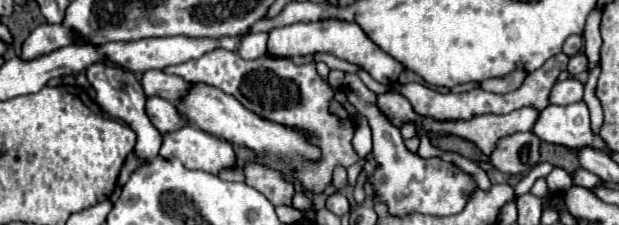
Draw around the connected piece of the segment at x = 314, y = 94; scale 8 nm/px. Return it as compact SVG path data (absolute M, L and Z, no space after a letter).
M215 49L201 59L193 59L187 63L179 63L175 67L165 67L163 73L167 75L179 75L191 83L205 83L211 87L217 87L225 91L227 95L233 95L239 103L243 103L253 113L271 119L275 123L293 125L297 129L303 129L309 139L323 147L323 159L319 163L307 163L299 173L301 183L309 191L323 191L327 183L331 181L333 167L341 163L343 167L349 167L359 161L355 151L351 149L353 139L353 125L351 123L339 123L335 115L329 113L329 103L333 101L331 87L317 75L315 65L295 65L291 59L273 59L269 55L257 59L257 61L243 61L237 53Z

